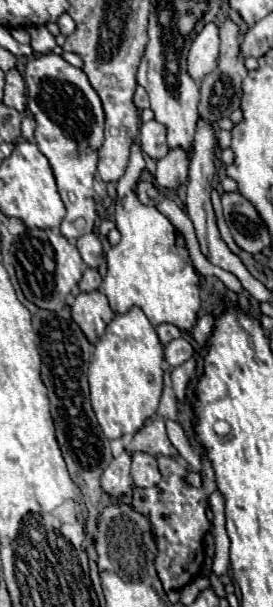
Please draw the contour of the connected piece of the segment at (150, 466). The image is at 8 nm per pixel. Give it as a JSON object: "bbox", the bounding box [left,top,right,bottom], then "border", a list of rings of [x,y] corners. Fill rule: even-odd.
{"bbox":[132,453,162,489],"border":[[[132,453],[132,479],[134,479],[134,485],[140,489],[158,485],[162,477],[158,471],[156,459],[146,453]]]}

